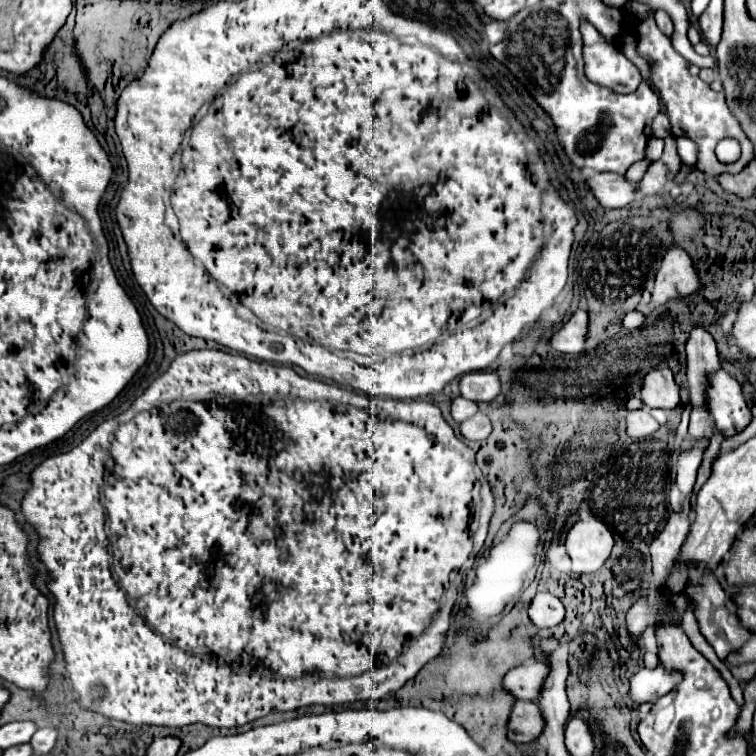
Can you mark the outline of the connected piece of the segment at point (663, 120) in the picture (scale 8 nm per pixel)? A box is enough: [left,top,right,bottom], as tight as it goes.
[652,115,670,139]

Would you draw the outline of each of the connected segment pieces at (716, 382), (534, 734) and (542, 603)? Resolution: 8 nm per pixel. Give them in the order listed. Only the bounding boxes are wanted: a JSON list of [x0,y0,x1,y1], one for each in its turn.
[[708,369,752,439],[508,701,544,743],[528,593,564,629]]

